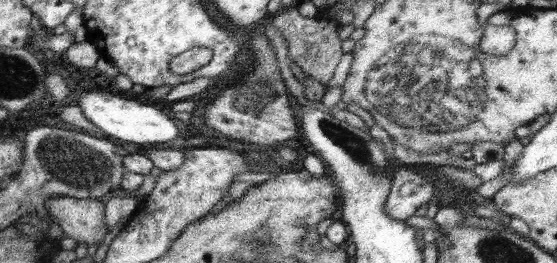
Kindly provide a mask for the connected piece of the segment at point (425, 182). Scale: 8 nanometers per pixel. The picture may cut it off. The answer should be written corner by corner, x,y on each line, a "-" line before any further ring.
373,124
369,128
369,136
385,148
383,152
385,152
385,158
387,158
387,162
391,166
391,174
393,174
385,212
397,220
407,220
409,216
413,216
413,212
417,208
421,208
423,204
427,204
433,198
433,192
435,192
433,180
429,180
429,176
425,176
425,174
415,174
413,170
407,170
407,166
403,166
395,158
391,138
383,128

